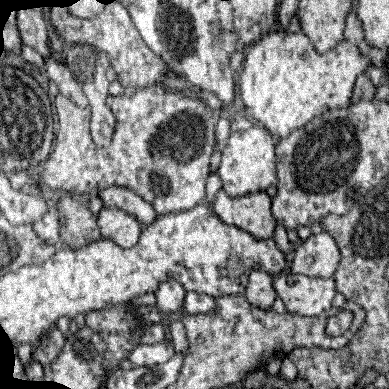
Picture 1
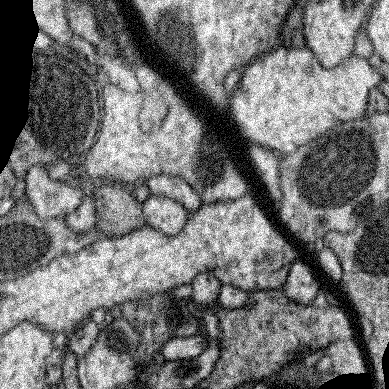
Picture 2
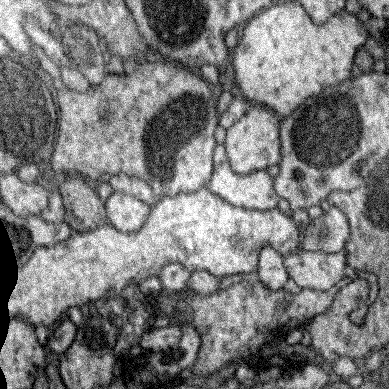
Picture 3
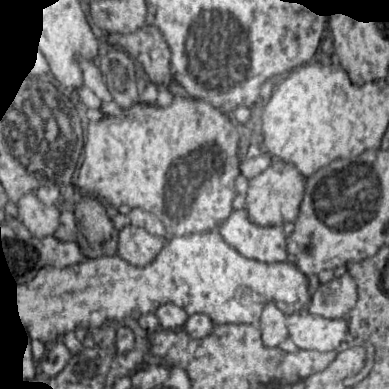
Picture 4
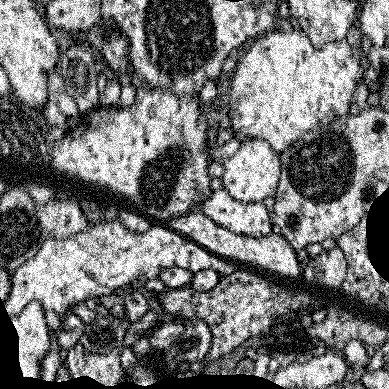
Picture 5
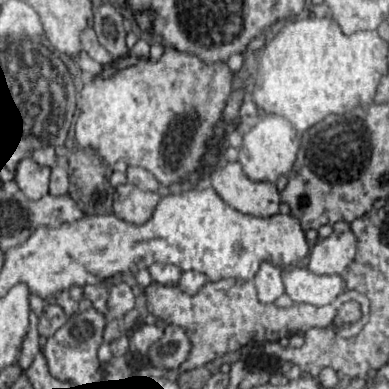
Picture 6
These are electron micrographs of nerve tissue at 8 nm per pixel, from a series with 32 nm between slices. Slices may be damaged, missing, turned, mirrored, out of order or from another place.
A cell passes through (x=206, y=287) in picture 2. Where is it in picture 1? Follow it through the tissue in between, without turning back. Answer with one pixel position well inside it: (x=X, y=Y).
(x=170, y=296)

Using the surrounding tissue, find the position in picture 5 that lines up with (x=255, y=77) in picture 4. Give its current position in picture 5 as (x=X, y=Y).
(x=218, y=52)

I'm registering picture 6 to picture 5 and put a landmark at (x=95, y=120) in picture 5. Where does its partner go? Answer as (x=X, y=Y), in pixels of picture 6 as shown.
(x=124, y=68)

